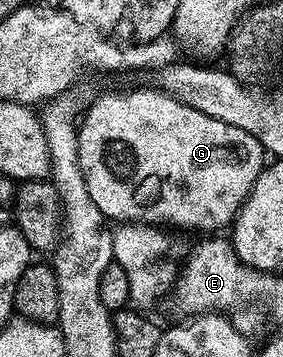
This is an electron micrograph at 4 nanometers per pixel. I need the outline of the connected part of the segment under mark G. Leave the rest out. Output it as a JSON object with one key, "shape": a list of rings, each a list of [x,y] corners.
{"shape":[[[159,88],[152,89],[133,90],[130,94],[105,94],[102,98],[95,99],[90,106],[88,103],[87,109],[80,119],[77,132],[77,159],[79,168],[83,172],[83,180],[87,184],[87,192],[91,195],[91,200],[95,200],[95,208],[99,208],[99,212],[103,212],[105,219],[117,224],[145,223],[160,228],[182,226],[185,230],[205,230],[201,232],[224,231],[221,229],[225,225],[226,229],[236,219],[255,180],[267,165],[265,147],[255,136],[251,136],[251,132],[245,132],[243,128],[235,128],[235,124],[223,124],[223,120],[215,120],[215,116],[203,116],[203,112],[195,112],[195,108],[187,108],[187,104],[175,100],[170,94],[165,94]]]}

